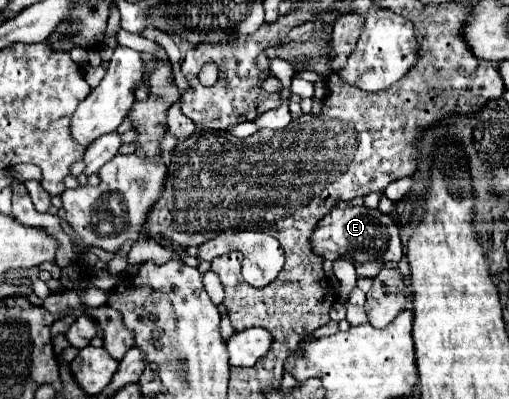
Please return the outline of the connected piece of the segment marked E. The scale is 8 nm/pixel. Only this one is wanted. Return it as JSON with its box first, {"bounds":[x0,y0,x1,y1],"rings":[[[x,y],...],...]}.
{"bounds":[312,201,404,265],"rings":[[[348,201],[344,209],[334,207],[328,215],[324,215],[318,221],[316,231],[312,235],[312,249],[314,249],[314,253],[318,253],[330,261],[348,253],[350,257],[354,257],[356,265],[364,265],[370,261],[376,261],[382,265],[394,265],[404,255],[402,241],[400,241],[400,229],[392,221],[392,217],[388,217],[380,209],[370,209],[370,207],[354,203],[354,201]]]}

